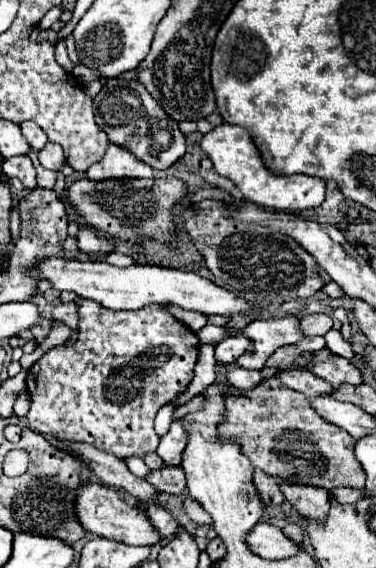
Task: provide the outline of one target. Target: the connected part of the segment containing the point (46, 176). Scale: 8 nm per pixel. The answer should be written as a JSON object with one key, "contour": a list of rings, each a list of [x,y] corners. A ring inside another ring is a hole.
{"contour":[[[31,148],[29,156],[31,156],[31,160],[33,160],[33,164],[35,164],[35,170],[37,170],[37,184],[43,186],[43,188],[53,188],[53,186],[55,186],[55,172],[51,172],[51,170],[47,170],[47,168],[43,168],[43,166],[39,164],[39,160],[37,160],[37,150]]]}

